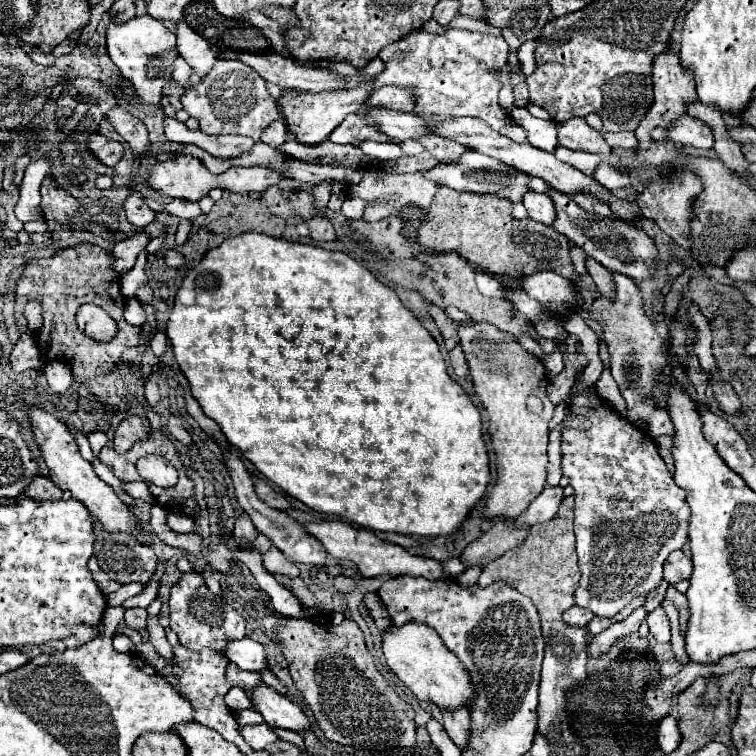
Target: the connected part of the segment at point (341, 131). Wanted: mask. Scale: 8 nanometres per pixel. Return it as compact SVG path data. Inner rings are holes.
M362 114L348 116L332 134L330 142L334 144L360 144L364 140L390 142L390 136L381 132L376 124L368 124L368 118Z

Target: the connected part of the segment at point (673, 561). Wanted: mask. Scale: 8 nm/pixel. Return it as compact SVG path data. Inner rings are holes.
M682 550L672 552L664 564L664 580L676 584L680 580L690 578L690 574L692 574L692 560Z

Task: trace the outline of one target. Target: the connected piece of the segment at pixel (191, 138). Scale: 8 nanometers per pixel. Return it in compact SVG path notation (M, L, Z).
M172 118L164 119L164 133L169 141L195 144L218 158L234 158L254 146L252 138L246 138L246 136L208 136L200 129L190 130L188 126Z

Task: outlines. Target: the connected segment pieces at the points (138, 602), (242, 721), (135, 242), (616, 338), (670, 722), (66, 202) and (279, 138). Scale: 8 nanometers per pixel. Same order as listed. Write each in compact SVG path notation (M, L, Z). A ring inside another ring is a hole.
M152 580L152 582L144 588L144 592L142 592L142 594L138 594L138 596L134 596L132 600L124 602L124 606L126 606L126 608L132 608L132 606L142 606L142 608L146 608L146 606L156 598L158 584L160 584L158 580Z
M248 708L248 710L240 710L240 712L236 712L236 722L238 722L240 726L246 726L246 724L262 724L264 718L262 718L256 710Z
M142 232L134 234L122 242L116 242L116 246L112 246L112 250L110 250L110 256L114 256L112 270L116 270L120 276L126 274L136 264L140 250L144 250L148 242L150 242L148 236Z
M614 274L614 280L618 280L618 296L614 304L601 304L602 297L595 299L592 308L588 310L590 316L602 324L604 338L608 342L608 352L612 356L610 372L616 380L626 404L628 404L628 420L646 420L650 422L648 434L656 440L658 436L672 436L674 426L670 422L670 416L664 410L658 410L650 390L658 384L658 374L666 366L666 340L660 338L654 330L652 320L644 314L644 302L642 302L642 290L634 284L632 278L624 274ZM594 308L598 314L594 314Z
M674 716L662 718L658 726L658 746L664 750L664 754L670 754L672 750L678 748L682 736L678 730L678 720Z
M44 178L40 192L42 192L42 212L46 220L54 218L64 222L68 216L78 212L78 200L72 198L60 186L56 186L52 178Z
M278 118L278 120L274 120L268 128L264 128L260 140L262 140L264 144L272 146L272 148L278 148L280 144L284 144L284 140L286 140L286 124L284 124L284 120Z

